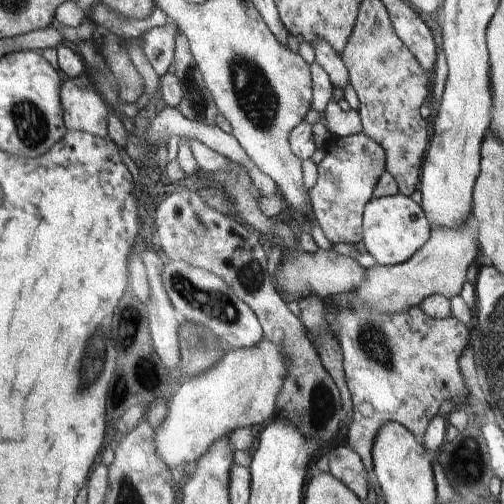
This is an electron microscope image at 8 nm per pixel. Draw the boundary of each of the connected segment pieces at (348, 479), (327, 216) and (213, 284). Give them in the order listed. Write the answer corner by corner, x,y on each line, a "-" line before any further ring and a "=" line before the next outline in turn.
348,445
327,450
326,456
329,465
328,473
342,482
360,501
365,503
369,482
360,456
=
364,132
345,138
334,136
324,149
324,159
317,164
318,180
316,180
314,187
309,190
309,204
311,205
313,216
317,222
317,226
324,232
330,243
357,245
363,240
363,211
374,198
374,188
386,172
385,151
382,149
382,146
378,145
378,142
369,138
=
172,260
162,268
161,280
172,307
181,319
204,326
233,349
258,346
265,338
256,314
212,272

